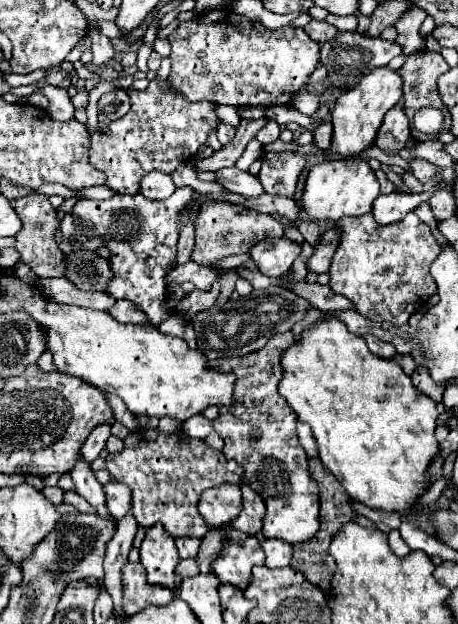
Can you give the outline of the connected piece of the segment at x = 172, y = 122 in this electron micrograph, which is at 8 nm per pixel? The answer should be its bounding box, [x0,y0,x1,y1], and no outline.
[90,78,222,194]

